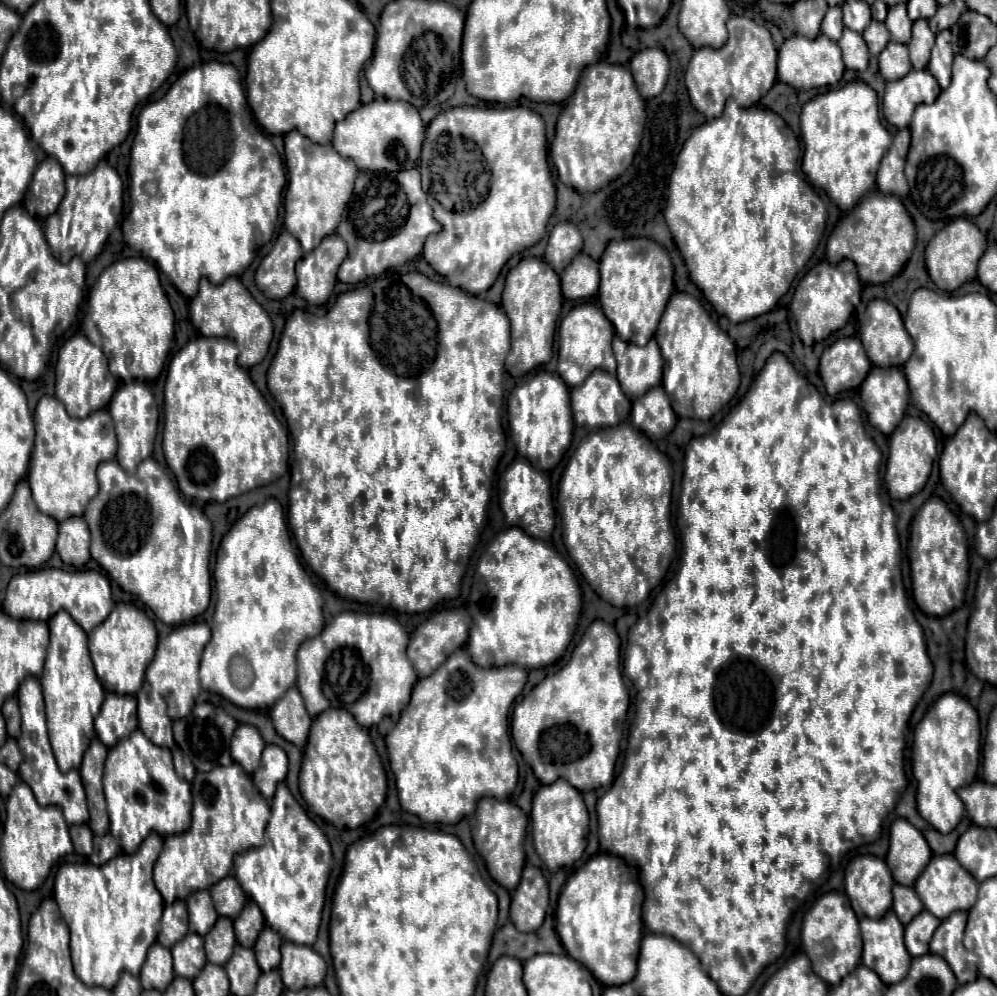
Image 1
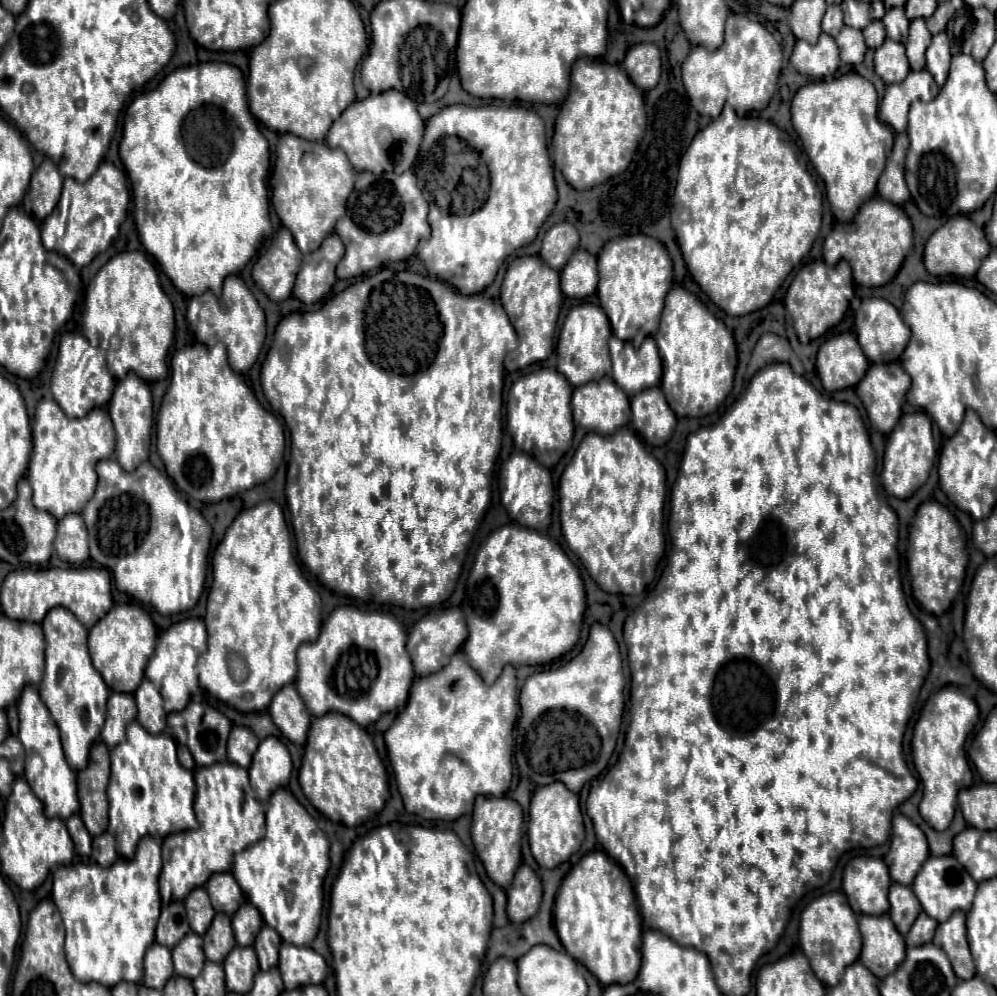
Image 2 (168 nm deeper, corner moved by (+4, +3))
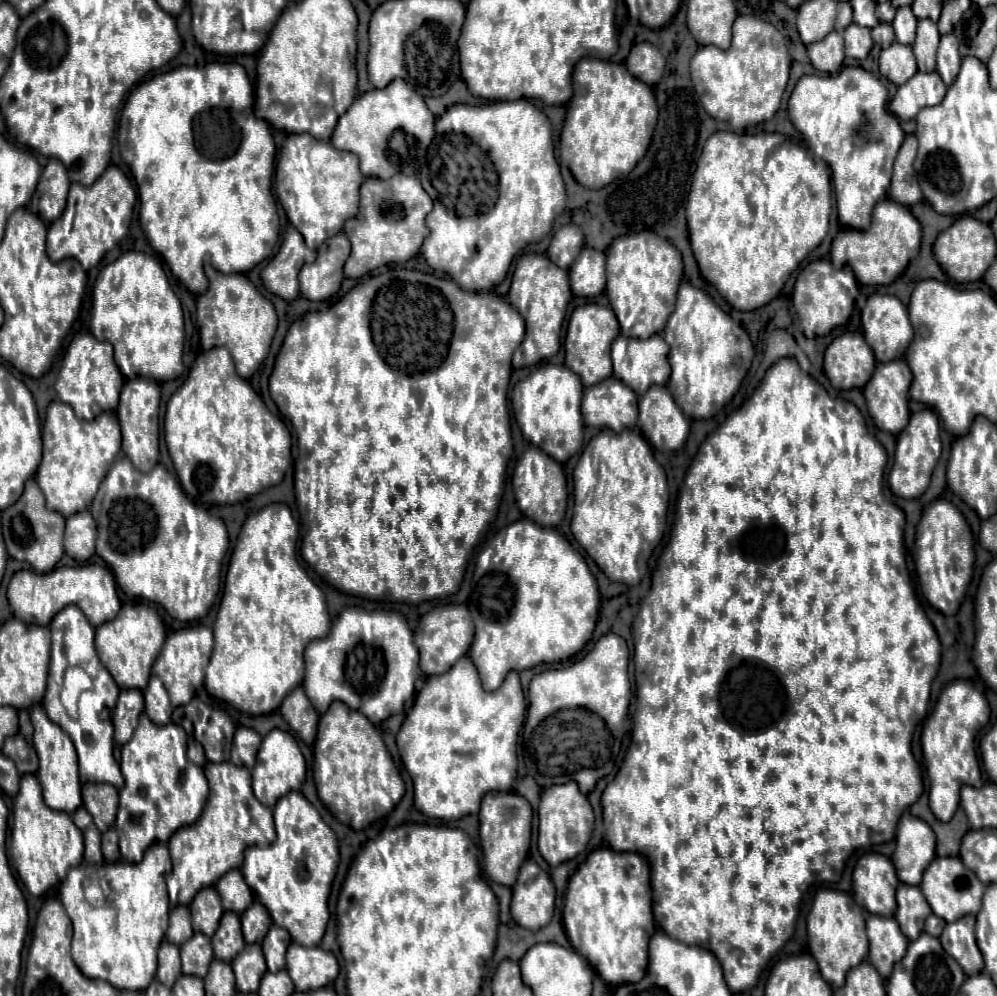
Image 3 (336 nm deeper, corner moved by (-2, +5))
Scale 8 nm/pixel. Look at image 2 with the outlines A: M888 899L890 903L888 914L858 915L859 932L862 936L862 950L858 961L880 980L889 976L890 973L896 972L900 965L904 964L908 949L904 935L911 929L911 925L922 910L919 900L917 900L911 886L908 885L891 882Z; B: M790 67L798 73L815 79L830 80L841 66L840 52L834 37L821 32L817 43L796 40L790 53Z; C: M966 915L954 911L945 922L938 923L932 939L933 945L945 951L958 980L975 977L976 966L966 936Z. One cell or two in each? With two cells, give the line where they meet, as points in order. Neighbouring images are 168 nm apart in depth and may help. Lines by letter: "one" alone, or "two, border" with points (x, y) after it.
A: two, border (888, 914), (896, 929), (903, 936)
B: one
C: one

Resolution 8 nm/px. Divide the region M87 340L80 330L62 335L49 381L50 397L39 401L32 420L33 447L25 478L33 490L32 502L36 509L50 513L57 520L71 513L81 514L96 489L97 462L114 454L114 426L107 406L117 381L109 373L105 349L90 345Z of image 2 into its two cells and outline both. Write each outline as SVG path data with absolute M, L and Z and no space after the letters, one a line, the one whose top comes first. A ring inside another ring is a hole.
M80 330L62 335L49 381L50 396L71 418L83 417L91 409L106 408L117 382L109 373L105 349L90 345L87 340Z
M51 396L40 400L35 416L32 420L32 453L29 458L28 469L25 478L33 490L32 502L36 509L46 511L60 520L65 515L80 513L85 508L86 502L93 497L98 482L95 466L98 461L108 459L114 454L115 434L112 420L110 420L108 408L91 409L80 418L67 417L63 409Z

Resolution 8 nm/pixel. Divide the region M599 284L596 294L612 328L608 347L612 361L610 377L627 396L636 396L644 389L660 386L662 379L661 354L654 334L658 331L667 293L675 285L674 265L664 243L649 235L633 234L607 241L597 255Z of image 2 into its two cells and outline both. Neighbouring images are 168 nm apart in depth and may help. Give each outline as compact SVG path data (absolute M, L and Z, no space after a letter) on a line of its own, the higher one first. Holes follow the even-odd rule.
M633 234L607 241L597 255L599 284L596 294L600 306L609 319L612 335L633 346L640 346L646 337L654 336L658 331L662 309L667 293L675 285L674 265L665 249L664 243L649 235Z
M612 335L608 347L612 361L610 377L627 396L660 386L662 362L654 336L646 337L640 346L633 346Z

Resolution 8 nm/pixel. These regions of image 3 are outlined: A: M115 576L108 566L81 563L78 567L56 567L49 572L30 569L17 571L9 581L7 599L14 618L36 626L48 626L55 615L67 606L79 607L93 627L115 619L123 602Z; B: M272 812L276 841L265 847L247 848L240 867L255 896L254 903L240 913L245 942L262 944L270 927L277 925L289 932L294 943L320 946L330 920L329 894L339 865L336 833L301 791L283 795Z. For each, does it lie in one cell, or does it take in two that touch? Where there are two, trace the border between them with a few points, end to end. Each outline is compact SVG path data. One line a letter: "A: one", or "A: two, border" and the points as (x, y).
A: one
B: two, border (255, 899), (266, 908), (274, 924)

